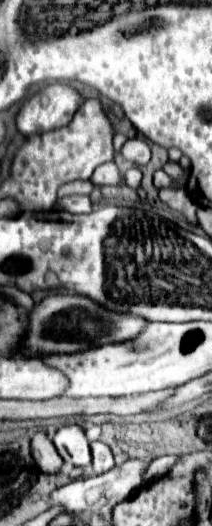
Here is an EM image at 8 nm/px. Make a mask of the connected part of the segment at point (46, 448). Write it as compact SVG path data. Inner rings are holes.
M36 432L32 436L32 440L30 440L30 446L32 446L32 456L34 456L34 460L36 460L36 464L38 464L40 470L44 470L48 474L60 470L62 458L56 452L52 440L44 432Z

